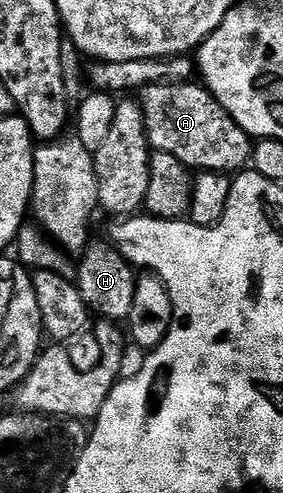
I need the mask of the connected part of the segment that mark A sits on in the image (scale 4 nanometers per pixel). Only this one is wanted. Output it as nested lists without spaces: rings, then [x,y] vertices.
[[[159,81],[139,90],[148,144],[155,152],[174,155],[189,171],[235,174],[251,162],[253,138],[200,83]]]

